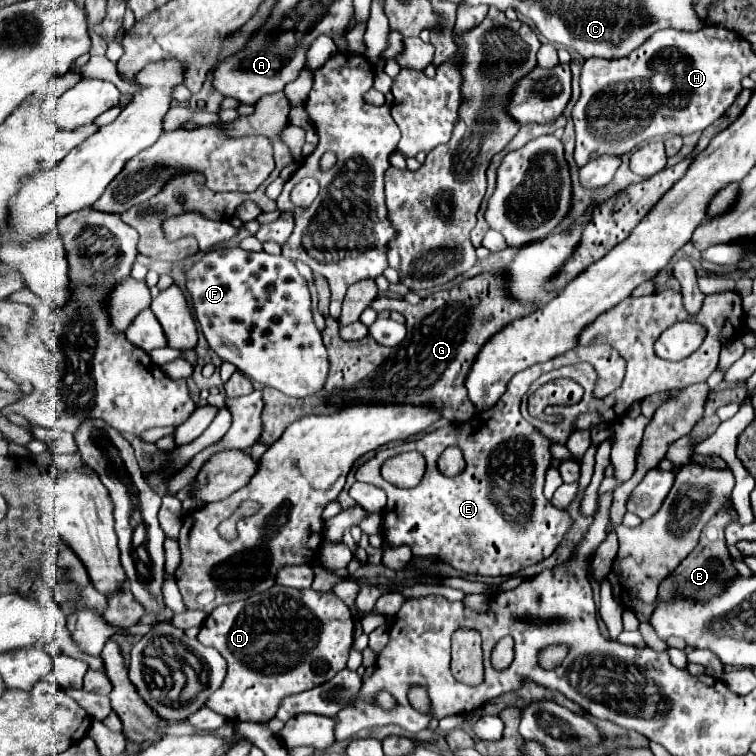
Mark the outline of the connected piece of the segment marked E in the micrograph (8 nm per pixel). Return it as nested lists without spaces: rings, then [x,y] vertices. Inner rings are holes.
[[[607,343],[577,347],[541,365],[533,365],[525,371],[515,373],[507,383],[507,391],[501,395],[501,399],[491,409],[477,413],[471,421],[465,421],[461,425],[449,423],[425,433],[421,439],[403,443],[399,447],[381,449],[371,459],[361,463],[355,471],[357,481],[373,483],[387,493],[387,505],[383,509],[381,549],[407,545],[411,547],[415,557],[435,557],[437,561],[461,573],[487,577],[513,575],[523,567],[547,559],[557,549],[565,533],[571,529],[573,519],[567,511],[553,507],[553,503],[543,497],[545,473],[553,461],[553,443],[547,435],[543,435],[529,421],[523,419],[519,405],[529,385],[541,373],[580,362],[591,363],[597,371],[601,371],[594,391],[596,397],[603,398],[620,387],[625,375],[625,361],[617,353],[617,349],[609,347]],[[517,439],[521,439],[523,443],[515,449],[513,441]],[[451,445],[457,445],[463,451],[467,463],[457,477],[445,477],[437,469],[439,455]],[[403,451],[421,451],[427,463],[423,481],[409,491],[385,483],[385,479],[381,477],[381,465],[389,457],[395,457]]]

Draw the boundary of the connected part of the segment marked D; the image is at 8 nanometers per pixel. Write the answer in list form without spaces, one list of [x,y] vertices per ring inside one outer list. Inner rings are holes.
[[[273,585],[261,595],[217,607],[201,625],[197,639],[203,645],[215,647],[227,661],[225,681],[205,705],[231,721],[265,723],[275,717],[283,697],[313,689],[345,667],[349,645],[353,641],[353,627],[345,627],[345,621],[339,621],[339,597],[333,593],[319,593],[313,589],[299,591]]]

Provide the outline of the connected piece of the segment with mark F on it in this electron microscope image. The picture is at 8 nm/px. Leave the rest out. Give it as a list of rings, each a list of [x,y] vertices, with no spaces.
[[[219,247],[219,249],[211,249],[207,253],[203,253],[203,257],[199,261],[195,261],[191,265],[191,269],[185,271],[185,287],[191,295],[191,301],[193,301],[193,309],[195,309],[195,317],[201,325],[201,331],[209,343],[209,347],[223,359],[223,361],[229,361],[233,363],[241,373],[245,373],[251,381],[257,381],[261,385],[267,385],[267,387],[275,387],[279,389],[281,393],[285,395],[291,395],[291,397],[307,397],[307,395],[313,395],[317,389],[321,389],[321,385],[325,383],[325,377],[327,377],[327,369],[329,369],[329,361],[327,361],[327,351],[325,351],[325,345],[323,345],[323,339],[321,339],[321,333],[319,329],[315,327],[313,323],[313,311],[311,311],[311,291],[309,291],[309,285],[307,285],[307,279],[297,271],[297,267],[285,259],[283,255],[269,255],[265,251],[245,251],[241,247]]]

